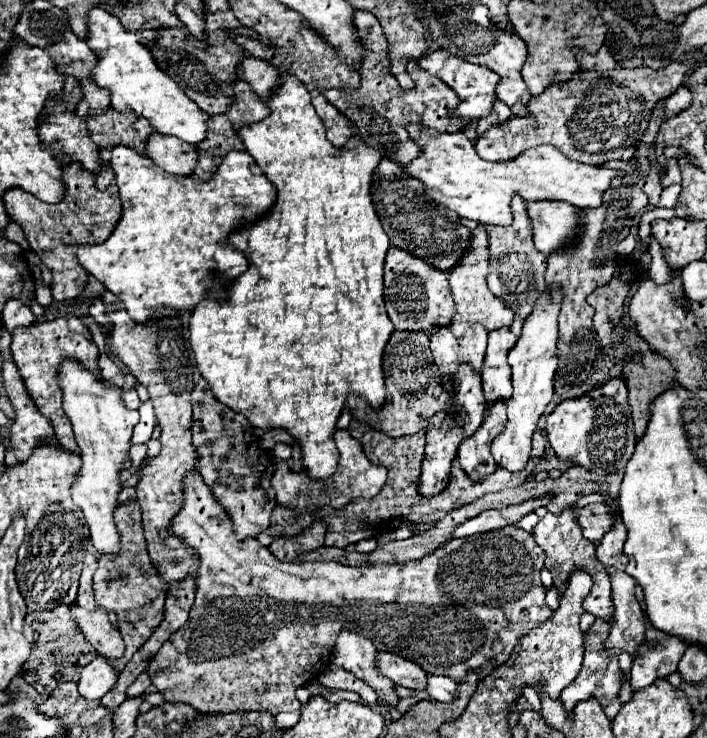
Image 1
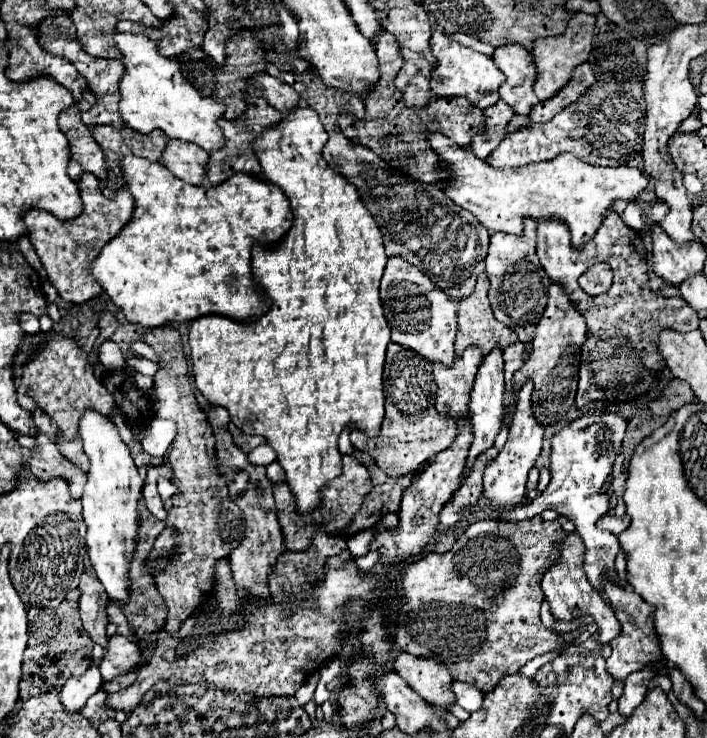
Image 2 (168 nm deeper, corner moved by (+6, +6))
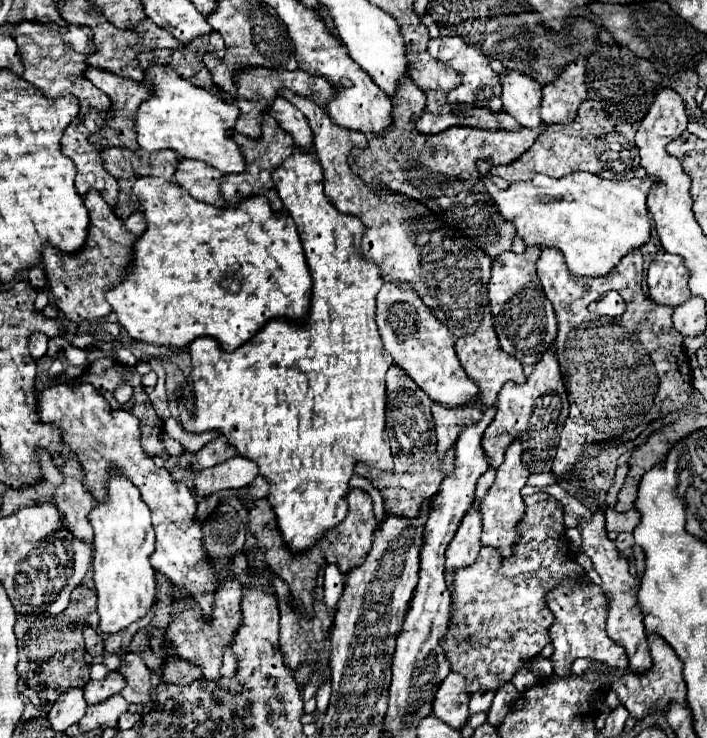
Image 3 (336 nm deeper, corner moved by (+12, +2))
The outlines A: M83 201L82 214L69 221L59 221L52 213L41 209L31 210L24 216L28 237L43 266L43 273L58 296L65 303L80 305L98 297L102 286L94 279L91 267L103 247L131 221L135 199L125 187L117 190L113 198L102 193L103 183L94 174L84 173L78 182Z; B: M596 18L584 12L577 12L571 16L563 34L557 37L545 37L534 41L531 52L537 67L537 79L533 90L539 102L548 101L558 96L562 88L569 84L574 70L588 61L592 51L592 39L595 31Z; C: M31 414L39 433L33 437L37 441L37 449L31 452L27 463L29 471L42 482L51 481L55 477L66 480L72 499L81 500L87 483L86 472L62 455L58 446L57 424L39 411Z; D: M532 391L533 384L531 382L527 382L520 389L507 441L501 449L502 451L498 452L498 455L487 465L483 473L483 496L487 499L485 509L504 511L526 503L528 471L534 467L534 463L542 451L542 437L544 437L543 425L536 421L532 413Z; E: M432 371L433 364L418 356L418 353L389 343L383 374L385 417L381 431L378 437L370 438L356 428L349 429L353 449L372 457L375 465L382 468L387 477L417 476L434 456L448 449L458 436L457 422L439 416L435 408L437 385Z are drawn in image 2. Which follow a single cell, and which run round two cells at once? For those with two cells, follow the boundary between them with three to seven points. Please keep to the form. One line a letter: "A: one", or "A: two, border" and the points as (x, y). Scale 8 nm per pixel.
A: one
B: one
C: one
D: one
E: one

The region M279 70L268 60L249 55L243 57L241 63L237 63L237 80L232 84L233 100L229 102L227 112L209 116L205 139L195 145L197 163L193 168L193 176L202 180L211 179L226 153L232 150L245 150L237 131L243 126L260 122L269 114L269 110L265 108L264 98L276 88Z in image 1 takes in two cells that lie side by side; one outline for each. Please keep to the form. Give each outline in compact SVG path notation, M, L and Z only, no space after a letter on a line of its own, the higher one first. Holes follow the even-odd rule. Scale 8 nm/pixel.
M247 55L241 63L237 63L236 75L237 79L248 82L252 91L264 99L276 88L279 70L268 60Z
M237 79L232 84L232 88L233 100L229 102L227 112L209 116L205 139L195 145L197 163L195 168L193 168L193 176L198 179L211 179L226 153L232 150L245 150L245 145L241 143L237 131L243 126L260 122L269 114L269 110L265 108L264 99L258 96L255 91L252 91L248 82Z

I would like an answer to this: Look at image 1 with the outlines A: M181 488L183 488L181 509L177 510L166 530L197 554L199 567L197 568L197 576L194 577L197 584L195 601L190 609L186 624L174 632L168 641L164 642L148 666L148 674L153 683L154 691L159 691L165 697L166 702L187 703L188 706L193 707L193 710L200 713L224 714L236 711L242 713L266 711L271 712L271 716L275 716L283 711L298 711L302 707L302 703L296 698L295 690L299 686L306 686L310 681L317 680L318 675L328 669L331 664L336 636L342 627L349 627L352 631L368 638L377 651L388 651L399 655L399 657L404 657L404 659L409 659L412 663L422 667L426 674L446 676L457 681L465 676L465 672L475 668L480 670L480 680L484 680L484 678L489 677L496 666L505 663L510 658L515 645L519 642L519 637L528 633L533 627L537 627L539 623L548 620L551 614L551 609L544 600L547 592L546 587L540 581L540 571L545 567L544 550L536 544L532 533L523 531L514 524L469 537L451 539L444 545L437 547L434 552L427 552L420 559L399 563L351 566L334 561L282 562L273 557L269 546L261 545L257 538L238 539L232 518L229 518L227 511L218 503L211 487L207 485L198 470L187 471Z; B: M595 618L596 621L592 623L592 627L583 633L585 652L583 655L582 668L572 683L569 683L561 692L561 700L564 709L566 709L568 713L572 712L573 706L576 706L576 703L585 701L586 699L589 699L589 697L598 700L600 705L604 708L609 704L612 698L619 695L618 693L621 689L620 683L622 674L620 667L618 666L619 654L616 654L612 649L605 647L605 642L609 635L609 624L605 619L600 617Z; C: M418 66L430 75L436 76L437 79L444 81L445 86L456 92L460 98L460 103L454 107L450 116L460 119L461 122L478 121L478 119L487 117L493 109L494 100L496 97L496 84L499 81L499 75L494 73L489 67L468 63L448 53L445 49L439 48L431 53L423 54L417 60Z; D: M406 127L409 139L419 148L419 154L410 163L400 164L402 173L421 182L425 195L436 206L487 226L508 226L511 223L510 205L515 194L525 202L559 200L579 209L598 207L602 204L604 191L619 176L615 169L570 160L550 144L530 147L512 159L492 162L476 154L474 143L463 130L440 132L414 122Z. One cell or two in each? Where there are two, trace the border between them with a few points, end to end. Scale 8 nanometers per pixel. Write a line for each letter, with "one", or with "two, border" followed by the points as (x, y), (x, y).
A: one
B: one
C: one
D: one

